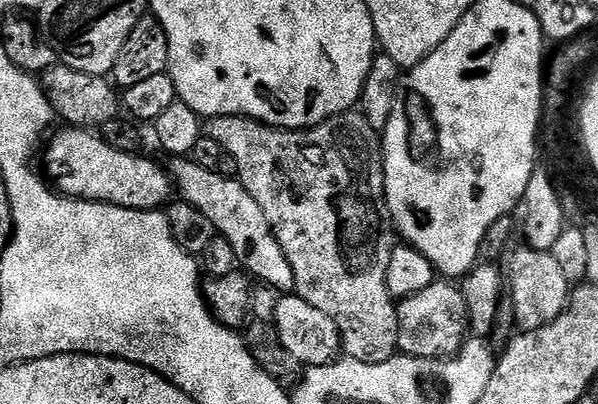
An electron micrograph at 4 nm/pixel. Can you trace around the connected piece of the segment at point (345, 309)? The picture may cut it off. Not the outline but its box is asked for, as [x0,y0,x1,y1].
[203,109,398,363]

